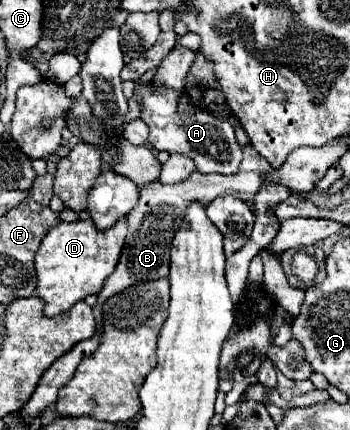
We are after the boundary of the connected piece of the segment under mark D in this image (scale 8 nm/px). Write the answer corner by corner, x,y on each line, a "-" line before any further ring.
126,217
106,231
96,229
92,219
60,223
58,227
54,227
54,231
48,231
36,253
36,273
38,273
36,295
44,299
46,303
44,313
48,317
60,315
78,301
84,301
88,295
100,293
104,281
114,271
120,259
126,231
128,231

